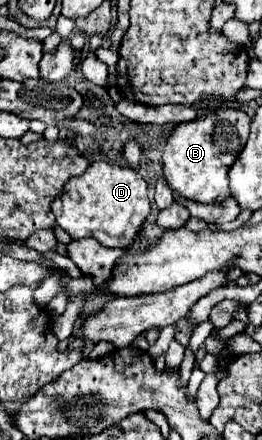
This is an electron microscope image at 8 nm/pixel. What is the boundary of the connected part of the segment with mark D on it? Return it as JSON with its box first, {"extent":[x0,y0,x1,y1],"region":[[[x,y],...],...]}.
{"extent":[51,161,151,249],"region":[[[95,161],[87,167],[87,171],[79,177],[73,177],[73,181],[69,181],[61,193],[61,197],[57,197],[51,203],[51,211],[57,217],[57,225],[61,229],[65,229],[73,239],[81,239],[81,237],[93,237],[97,239],[101,245],[105,247],[119,247],[119,249],[129,249],[143,225],[143,221],[147,219],[149,211],[151,211],[151,203],[147,197],[147,183],[145,179],[131,167],[119,167],[115,163],[105,163],[105,161]]]}

